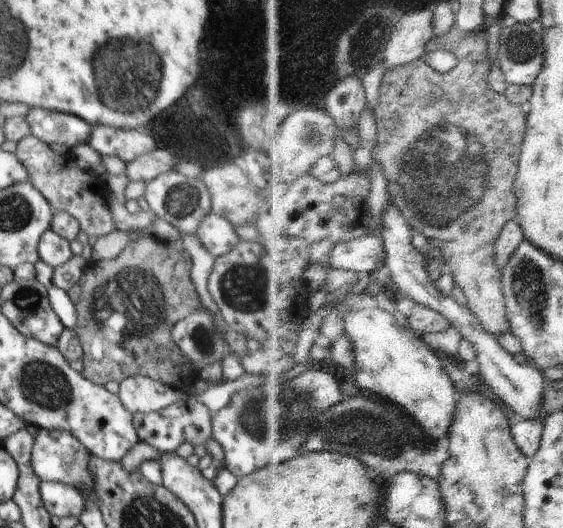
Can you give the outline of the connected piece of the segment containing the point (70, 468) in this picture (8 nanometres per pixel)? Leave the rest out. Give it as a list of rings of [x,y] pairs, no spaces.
[[[38,428],[37,433],[33,437],[31,465],[35,475],[41,482],[50,481],[73,486],[79,491],[83,491],[99,508],[99,496],[95,489],[95,476],[89,469],[89,461],[91,456],[94,455],[84,446],[84,443],[81,443],[76,438],[76,435],[64,429],[48,430]]]

